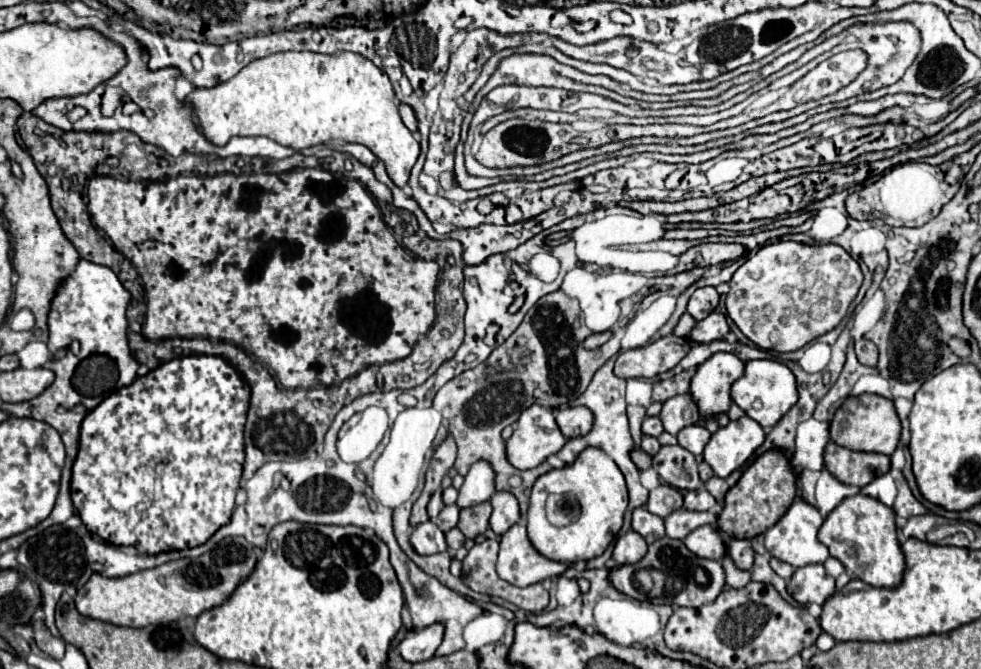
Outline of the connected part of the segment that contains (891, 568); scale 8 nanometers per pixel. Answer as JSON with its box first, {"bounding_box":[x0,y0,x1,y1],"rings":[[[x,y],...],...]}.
{"bounding_box":[818,494,906,588],"rings":[[[862,494],[842,500],[824,520],[818,540],[830,550],[832,558],[840,560],[844,568],[854,574],[854,578],[874,588],[894,588],[898,582],[902,582],[906,562],[896,536],[894,510],[882,502]]]}

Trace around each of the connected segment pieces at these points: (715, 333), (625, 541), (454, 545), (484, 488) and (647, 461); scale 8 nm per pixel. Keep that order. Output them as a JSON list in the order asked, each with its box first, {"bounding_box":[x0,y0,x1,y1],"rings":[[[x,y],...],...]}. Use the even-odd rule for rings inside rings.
[{"bounding_box":[690,312,728,344],"rings":[[[712,312],[708,318],[696,322],[696,326],[690,332],[690,338],[698,344],[708,344],[714,340],[722,340],[728,334],[728,324],[724,314]]]},{"bounding_box":[612,530,648,564],"rings":[[[630,530],[630,532],[626,532],[624,536],[616,538],[612,558],[614,558],[618,564],[634,564],[634,562],[638,562],[638,560],[646,554],[646,548],[648,548],[648,546],[646,546],[644,538],[642,538],[638,532]]]},{"bounding_box":[446,528,464,550],"rings":[[[452,528],[452,530],[448,530],[446,532],[446,544],[448,544],[448,548],[452,548],[452,550],[458,550],[462,544],[464,544],[464,534],[458,530],[458,528]]]},{"bounding_box":[456,460,494,508],"rings":[[[480,460],[464,476],[464,484],[458,492],[456,504],[460,508],[472,508],[480,502],[486,502],[492,492],[494,492],[494,472],[488,462]]]},{"bounding_box":[632,448,652,470],"rings":[[[636,448],[634,452],[632,452],[632,460],[634,460],[634,464],[640,468],[640,470],[648,470],[650,466],[652,466],[652,456],[648,456],[644,450],[640,450],[640,448]]]}]

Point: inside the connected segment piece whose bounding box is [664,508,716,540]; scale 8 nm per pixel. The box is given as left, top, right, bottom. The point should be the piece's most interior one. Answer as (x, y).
(678, 525)

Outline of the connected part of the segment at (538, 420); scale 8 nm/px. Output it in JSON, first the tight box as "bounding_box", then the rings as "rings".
{"bounding_box":[506,404,566,470],"rings":[[[532,404],[530,408],[526,408],[520,414],[518,422],[514,424],[514,434],[506,442],[506,458],[514,468],[530,470],[530,468],[536,468],[538,464],[542,464],[550,454],[556,454],[564,444],[566,444],[566,438],[562,436],[560,428],[556,426],[552,412],[538,404]]]}

